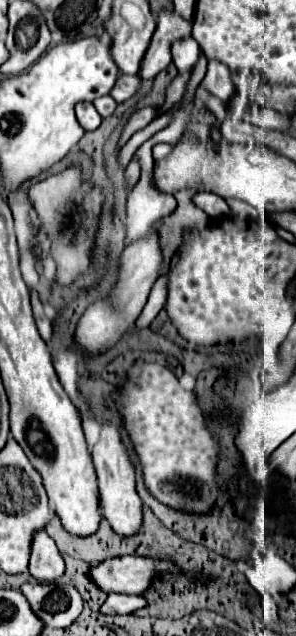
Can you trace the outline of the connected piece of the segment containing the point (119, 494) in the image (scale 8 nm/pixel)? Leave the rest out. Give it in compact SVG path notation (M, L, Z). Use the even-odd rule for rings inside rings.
M105 422L101 426L101 438L93 446L93 464L97 470L97 480L99 480L99 496L101 496L101 508L103 516L111 524L111 528L119 536L135 536L141 532L143 524L143 510L141 510L141 500L135 492L135 472L129 460L129 454L125 446L121 444L119 436L119 426L115 422Z

